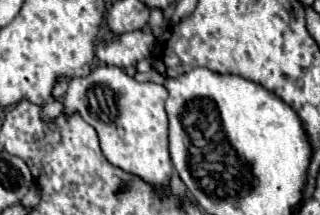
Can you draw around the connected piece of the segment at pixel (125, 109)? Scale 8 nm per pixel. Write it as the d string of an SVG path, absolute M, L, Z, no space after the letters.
M98 66L86 78L76 78L68 84L66 98L62 100L64 102L62 114L72 116L78 112L98 132L100 148L110 164L122 168L124 172L136 174L142 180L148 180L150 184L160 188L168 184L172 174L172 160L168 152L168 118L164 112L166 98L168 98L168 90L162 84L138 82L118 66Z

